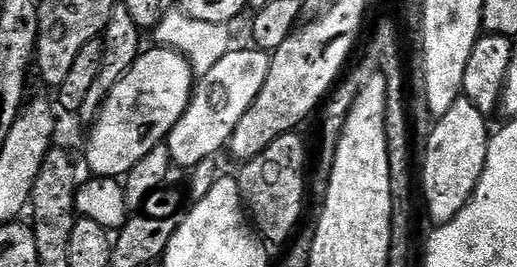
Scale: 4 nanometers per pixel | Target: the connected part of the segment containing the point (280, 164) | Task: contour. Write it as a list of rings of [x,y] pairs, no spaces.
[[[292,131],[276,138],[259,156],[245,161],[241,165],[242,173],[236,176],[243,205],[248,209],[257,231],[271,245],[285,245],[295,235],[298,219],[302,216],[302,203],[306,194],[308,196],[306,144],[298,135],[297,131]]]

